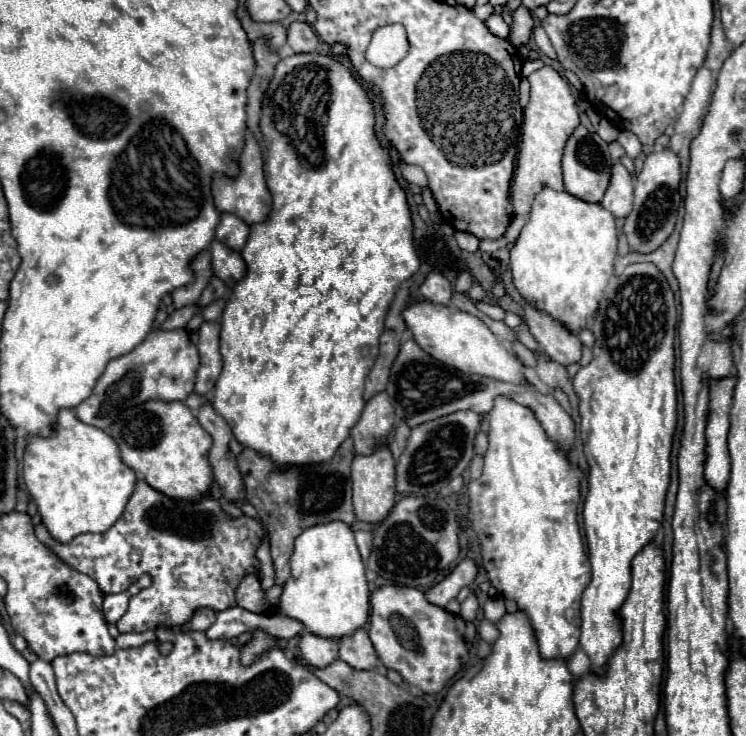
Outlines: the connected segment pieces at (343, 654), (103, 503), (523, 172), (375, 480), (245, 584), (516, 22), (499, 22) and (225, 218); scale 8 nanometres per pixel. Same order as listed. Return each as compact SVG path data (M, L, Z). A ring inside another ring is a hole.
M359 630L351 640L339 640L339 658L357 670L371 670L377 662L375 650L367 640L367 632Z
M65 408L57 416L57 434L53 438L33 436L29 440L23 458L23 480L27 484L31 498L37 504L37 510L49 534L59 542L69 542L73 536L83 532L109 530L115 524L115 520L123 514L125 504L133 494L137 476L129 466L121 462L117 442L105 430L81 422L71 408Z
M543 66L535 70L529 78L531 98L523 112L523 132L521 132L521 148L517 152L517 164L511 180L511 204L515 214L527 216L533 204L533 198L545 188L563 190L561 178L561 156L569 134L579 124L579 114L575 106L575 96L569 82L551 66Z
M379 446L373 454L357 454L351 464L353 480L353 508L357 520L363 522L381 522L395 504L395 458L387 446Z
M245 576L243 582L237 588L237 606L251 610L251 612L267 612L267 606L263 604L263 592L257 576Z
M519 6L513 14L513 28L511 28L511 36L509 40L519 46L519 44L527 44L529 42L529 34L531 34L531 28L533 28L535 20L531 18L529 10Z
M499 14L489 16L489 20L485 20L485 24L487 24L487 28L489 28L495 36L499 36L499 38L507 38L507 36L509 36L509 26L503 22L503 18L501 18Z
M227 212L221 214L219 226L215 230L215 238L219 242L223 242L225 246L239 252L245 246L247 236L249 236L249 224L245 224L239 216L233 216L233 214L227 214Z

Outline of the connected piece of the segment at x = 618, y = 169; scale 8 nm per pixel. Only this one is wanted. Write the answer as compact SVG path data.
M615 162L611 168L611 182L601 200L601 204L615 216L625 218L631 212L633 204L633 178L621 162Z

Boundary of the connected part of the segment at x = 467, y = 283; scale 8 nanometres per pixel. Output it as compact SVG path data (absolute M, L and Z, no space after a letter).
M460 271L454 285L454 293L467 293L473 283L473 276L469 271Z

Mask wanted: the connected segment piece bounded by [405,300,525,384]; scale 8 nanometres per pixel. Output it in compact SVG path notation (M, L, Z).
M417 300L411 302L409 308L405 308L405 324L411 330L415 342L421 346L421 350L429 352L429 356L443 362L445 366L457 368L465 374L481 374L515 384L525 380L517 356L507 352L499 344L495 334L477 316L469 312L453 310L445 304L433 304L431 300Z

